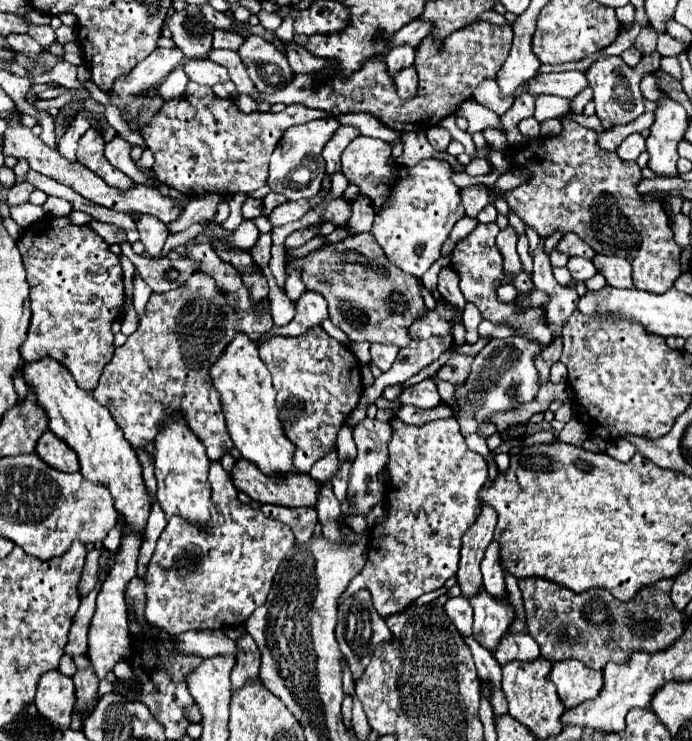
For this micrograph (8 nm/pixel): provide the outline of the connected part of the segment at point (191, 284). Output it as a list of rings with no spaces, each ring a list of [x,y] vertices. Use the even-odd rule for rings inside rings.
[[[194,273],[180,289],[150,295],[146,315],[140,319],[138,329],[122,347],[116,347],[92,395],[100,405],[108,407],[134,449],[142,449],[154,441],[164,417],[172,411],[182,411],[188,427],[204,441],[208,459],[220,461],[222,455],[230,453],[234,443],[228,437],[220,397],[208,377],[208,369],[224,345],[232,341],[236,329],[256,341],[268,333],[272,325],[268,313],[232,313],[212,283],[212,277]]]

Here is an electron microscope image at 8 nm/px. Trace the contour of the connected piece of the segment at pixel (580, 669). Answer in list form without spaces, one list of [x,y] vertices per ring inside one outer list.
[[[576,659],[554,663],[548,679],[556,685],[558,697],[568,709],[594,699],[602,689],[602,671],[588,669]]]

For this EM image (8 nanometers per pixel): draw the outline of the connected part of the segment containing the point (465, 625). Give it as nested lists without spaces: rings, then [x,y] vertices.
[[[452,597],[446,601],[444,611],[462,635],[472,635],[472,607],[468,601],[462,597]]]

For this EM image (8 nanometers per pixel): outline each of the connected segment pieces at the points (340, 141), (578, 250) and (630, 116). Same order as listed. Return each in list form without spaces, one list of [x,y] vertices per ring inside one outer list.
[[[340,125],[340,129],[334,133],[334,137],[326,143],[326,147],[322,149],[322,157],[326,161],[326,175],[328,177],[332,177],[334,173],[342,171],[342,165],[340,165],[342,151],[348,147],[352,137],[358,137],[358,135],[360,135],[360,131],[356,127]]]
[[[566,233],[558,243],[556,243],[556,249],[566,253],[566,255],[578,255],[578,257],[586,257],[586,259],[592,259],[596,253],[592,251],[592,247],[588,247],[576,233]]]
[[[655,51],[651,56],[643,57],[643,65],[630,67],[624,63],[620,55],[600,55],[586,71],[586,79],[590,81],[594,89],[594,103],[596,103],[596,115],[602,119],[606,127],[622,125],[628,121],[634,121],[638,115],[644,113],[644,103],[640,97],[640,81],[646,73],[660,69],[661,55]]]

